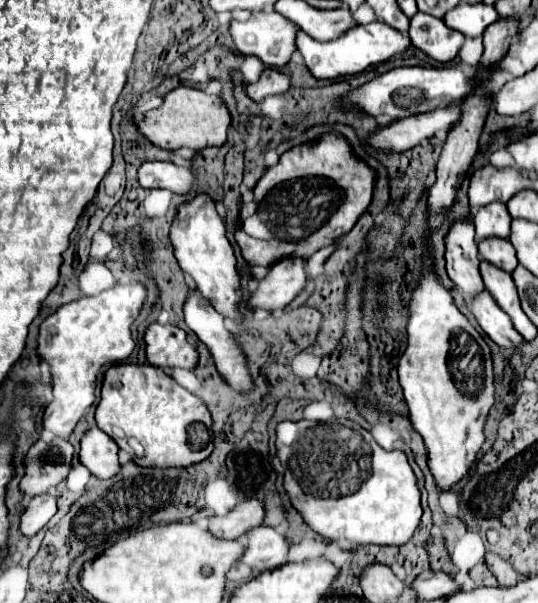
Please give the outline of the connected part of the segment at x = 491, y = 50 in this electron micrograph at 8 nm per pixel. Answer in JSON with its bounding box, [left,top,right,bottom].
[479,17,519,65]

